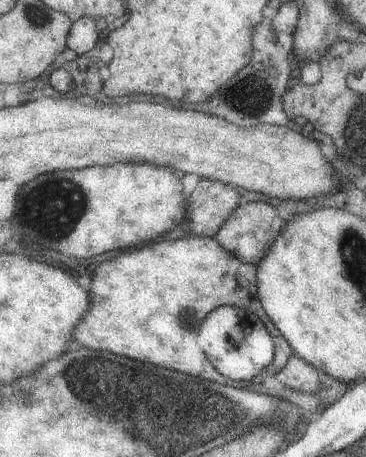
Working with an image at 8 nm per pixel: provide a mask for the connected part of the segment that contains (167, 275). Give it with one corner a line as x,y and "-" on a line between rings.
179,233
143,245
135,251
129,250
119,255
117,259
99,265
97,273
95,271
92,273
91,277
95,283
95,287
89,290
93,299
92,308
76,327
76,346
83,345
94,350
107,350
120,356
133,357
139,361
167,367
167,369
211,379
223,385
233,385
231,379
223,377
223,374
215,369
198,342
199,330
207,314
221,306
233,306
254,313
271,334
274,356
269,373
271,371
273,374
277,373
291,355
294,355
294,349
291,349
290,342
282,336
271,318
267,317
258,300
257,271
257,265
242,262
224,245
221,245
217,238
209,236

